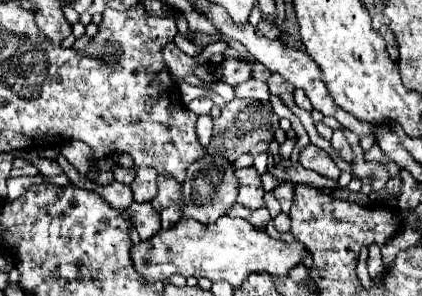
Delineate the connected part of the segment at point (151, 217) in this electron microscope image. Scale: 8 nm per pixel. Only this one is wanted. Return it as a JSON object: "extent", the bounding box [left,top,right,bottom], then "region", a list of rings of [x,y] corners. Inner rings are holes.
{"extent":[122,202,160,240],"region":[[[150,202],[130,204],[126,210],[122,210],[122,216],[132,222],[142,240],[152,238],[160,230],[160,214],[154,210]]]}

